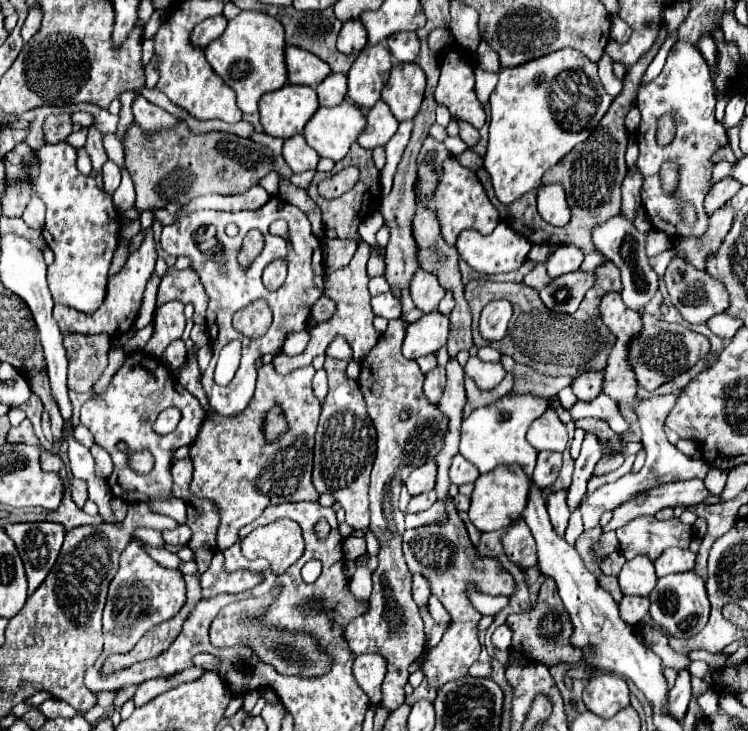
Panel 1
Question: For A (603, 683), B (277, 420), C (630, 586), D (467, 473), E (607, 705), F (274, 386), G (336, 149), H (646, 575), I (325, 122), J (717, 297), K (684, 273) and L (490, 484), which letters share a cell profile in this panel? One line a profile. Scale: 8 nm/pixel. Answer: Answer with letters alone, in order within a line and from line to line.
A E
B
C H
D
F
G I
J K
L

